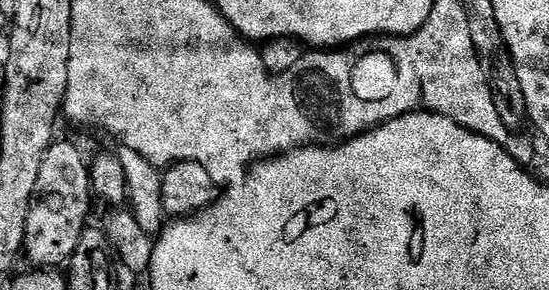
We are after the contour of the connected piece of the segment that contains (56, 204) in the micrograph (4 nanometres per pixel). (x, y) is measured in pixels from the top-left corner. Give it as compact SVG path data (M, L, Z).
M54 141L49 146L43 165L39 165L39 179L32 193L22 248L32 268L50 270L68 264L89 221L87 217L93 202L89 177L90 164L75 144Z

